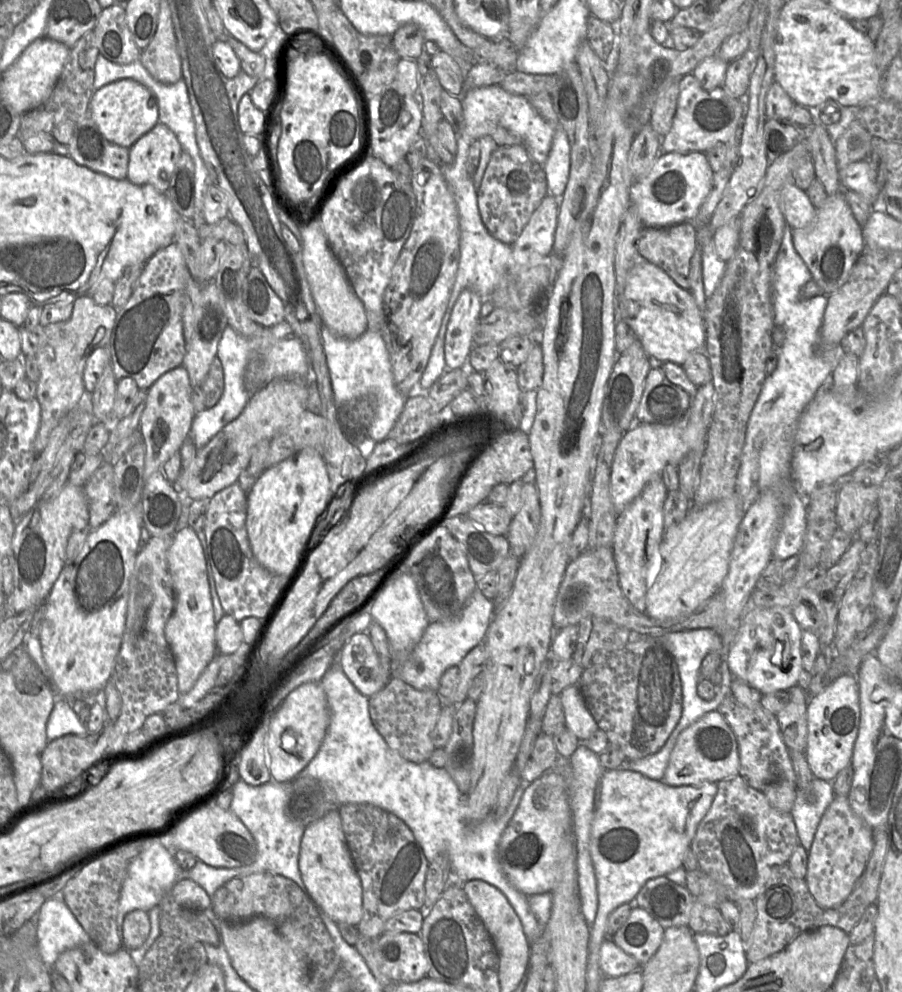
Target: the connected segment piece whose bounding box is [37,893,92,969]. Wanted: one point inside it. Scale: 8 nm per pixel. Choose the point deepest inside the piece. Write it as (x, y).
(58, 930)

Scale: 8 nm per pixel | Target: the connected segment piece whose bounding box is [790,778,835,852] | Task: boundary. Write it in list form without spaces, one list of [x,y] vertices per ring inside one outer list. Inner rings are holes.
[[[814,778],[804,789],[797,789],[791,810],[799,844],[808,852],[822,816],[835,799],[831,782]]]

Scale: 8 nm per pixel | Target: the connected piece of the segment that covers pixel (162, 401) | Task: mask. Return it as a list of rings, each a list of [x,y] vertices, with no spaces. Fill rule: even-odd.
[[[183,365],[167,371],[148,388],[146,405],[139,424],[139,433],[146,448],[144,481],[154,472],[162,470],[164,463],[180,450],[189,437],[196,415],[191,399],[192,388],[188,372]]]

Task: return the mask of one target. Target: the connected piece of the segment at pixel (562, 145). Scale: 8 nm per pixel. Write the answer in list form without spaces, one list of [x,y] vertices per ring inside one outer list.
[[[561,127],[555,129],[551,151],[543,170],[548,193],[562,197],[570,177],[571,146],[566,132]]]

